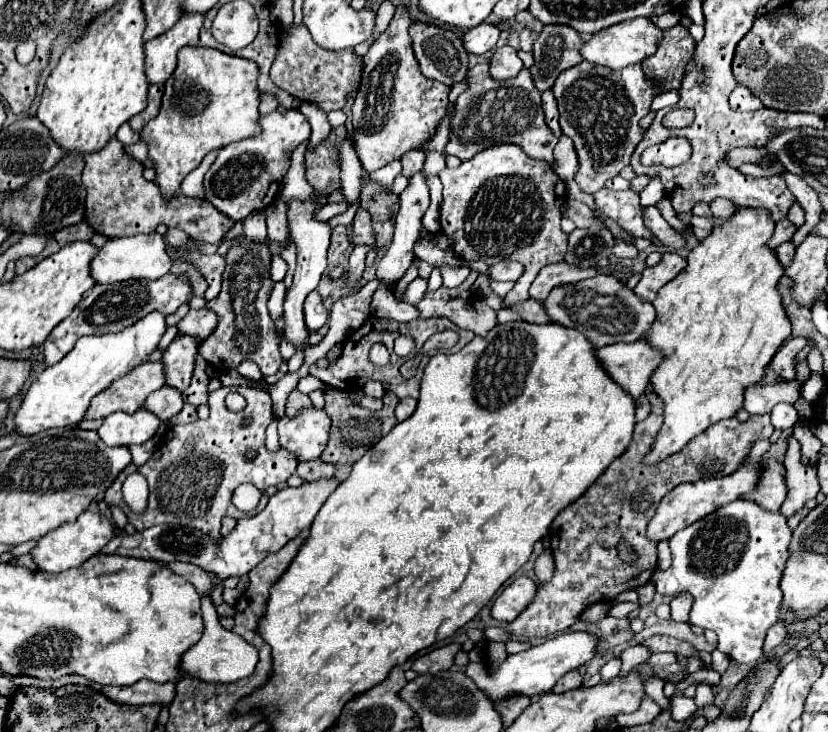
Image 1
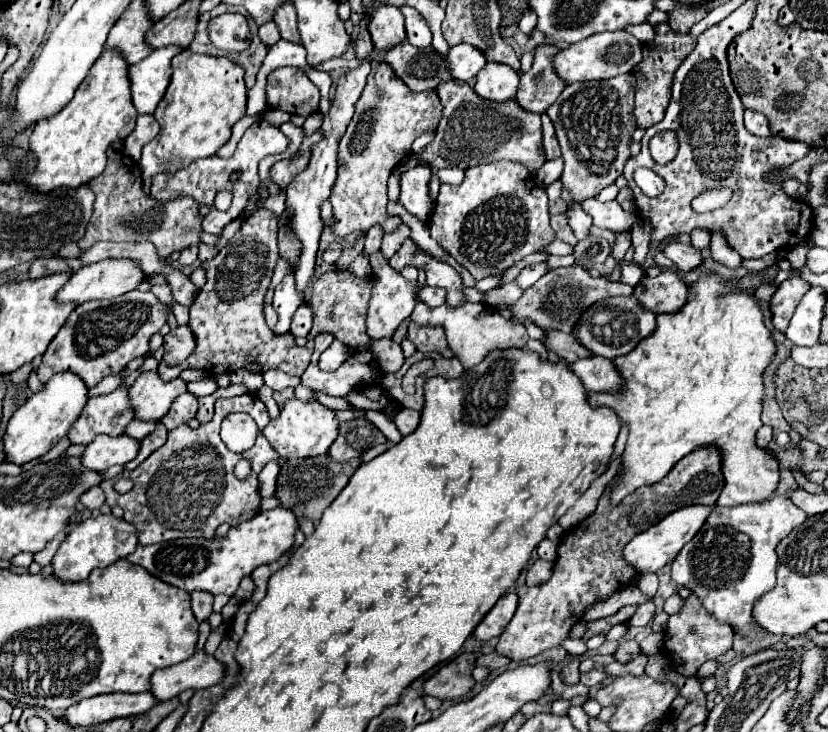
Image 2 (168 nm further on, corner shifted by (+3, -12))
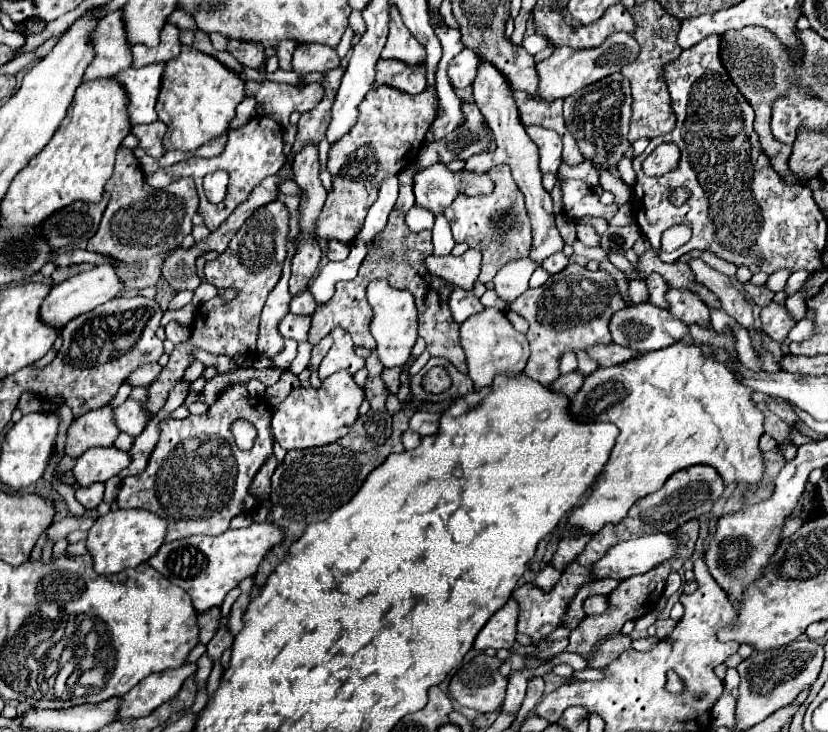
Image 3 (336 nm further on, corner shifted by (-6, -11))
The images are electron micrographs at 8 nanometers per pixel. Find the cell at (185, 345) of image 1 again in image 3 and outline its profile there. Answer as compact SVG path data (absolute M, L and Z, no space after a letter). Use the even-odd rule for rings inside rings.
M133 387L129 399L115 409L115 421L119 429L137 437L149 423L149 411L145 411L145 403L149 399L147 387Z

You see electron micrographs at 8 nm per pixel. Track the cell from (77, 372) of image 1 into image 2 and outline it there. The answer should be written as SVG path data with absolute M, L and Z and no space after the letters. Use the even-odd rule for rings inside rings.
M70 372L54 374L50 382L44 384L42 392L34 394L24 406L20 406L12 414L6 426L6 434L2 438L6 460L22 466L30 460L44 456L60 438L68 434L70 426L76 422L82 408L86 406L86 400L88 400L86 394L88 394L88 388L76 374L70 374Z

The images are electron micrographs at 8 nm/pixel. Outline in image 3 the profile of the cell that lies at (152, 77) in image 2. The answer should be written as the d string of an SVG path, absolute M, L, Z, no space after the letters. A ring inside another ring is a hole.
M151 63L139 69L127 69L117 73L117 81L123 83L129 93L129 117L133 125L157 121L157 97L161 91L165 63Z

